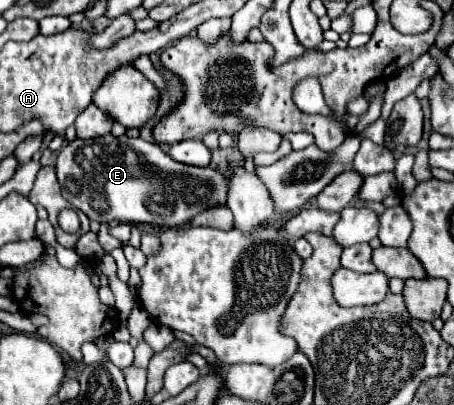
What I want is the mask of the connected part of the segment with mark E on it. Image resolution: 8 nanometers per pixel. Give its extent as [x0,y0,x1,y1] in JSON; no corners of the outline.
[55,134,229,230]

